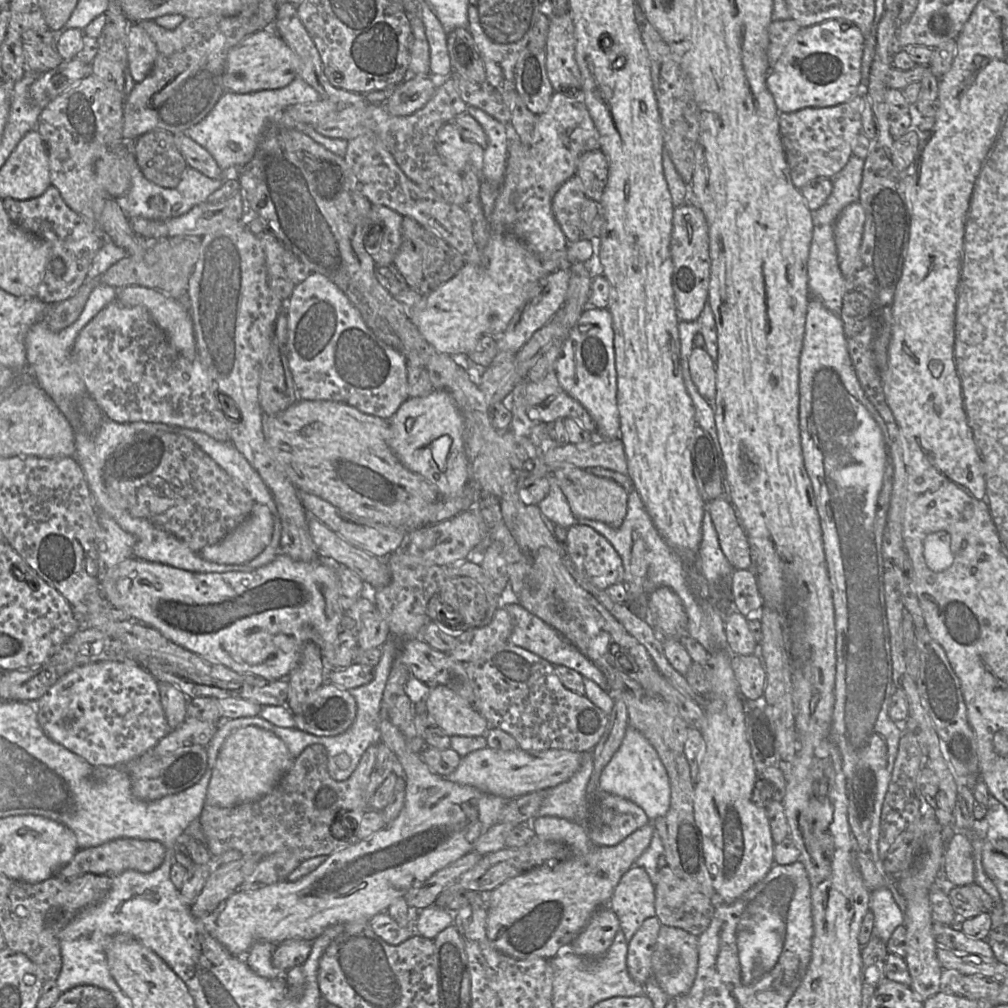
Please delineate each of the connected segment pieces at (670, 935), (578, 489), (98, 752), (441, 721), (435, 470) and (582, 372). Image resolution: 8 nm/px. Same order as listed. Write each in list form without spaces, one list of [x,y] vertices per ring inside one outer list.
[[[661,926],[652,956],[652,978],[670,999],[687,994],[698,968],[698,937],[682,929]]]
[[[579,467],[559,468],[550,477],[556,480],[577,518],[600,521],[611,528],[618,528],[623,523],[628,509],[628,492],[614,480],[593,475]]]
[[[133,659],[76,667],[33,704],[43,732],[94,766],[123,766],[151,750],[170,732],[158,680]]]
[[[438,685],[418,691],[425,693],[426,709],[431,723],[444,730],[448,736],[481,736],[486,735],[489,730],[489,723],[474,705],[448,687]]]
[[[432,390],[421,397],[409,397],[389,423],[389,444],[403,465],[431,483],[440,497],[459,495],[468,482],[468,461],[463,441],[463,418],[450,394]]]
[[[587,307],[564,342],[554,369],[561,388],[587,410],[596,425],[595,435],[603,439],[620,439],[613,339],[608,309]]]

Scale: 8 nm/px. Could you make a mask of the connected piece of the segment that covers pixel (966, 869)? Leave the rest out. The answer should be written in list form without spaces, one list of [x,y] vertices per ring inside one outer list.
[[[955,833],[946,847],[943,877],[953,887],[975,883],[973,847],[968,838],[960,833]]]

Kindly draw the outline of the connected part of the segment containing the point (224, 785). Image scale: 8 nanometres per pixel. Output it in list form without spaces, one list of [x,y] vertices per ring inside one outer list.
[[[255,725],[233,731],[222,745],[207,789],[207,803],[223,808],[252,802],[269,794],[290,770],[294,757],[273,732]]]

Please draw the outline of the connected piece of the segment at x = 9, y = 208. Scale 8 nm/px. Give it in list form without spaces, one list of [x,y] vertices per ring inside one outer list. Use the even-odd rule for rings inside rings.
[[[50,185],[50,186],[47,188],[47,190],[46,190],[42,195],[40,195],[40,196],[38,196],[38,197],[36,197],[36,198],[32,198],[32,199],[28,199],[28,200],[4,199],[4,200],[3,200],[3,206],[4,206],[4,208],[5,208],[6,212],[7,212],[7,214],[8,214],[8,216],[10,217],[10,219],[11,219],[16,225],[18,225],[19,227],[23,228],[24,230],[26,230],[26,231],[28,231],[28,232],[34,234],[34,235],[36,235],[36,236],[42,238],[42,239],[45,240],[45,241],[47,242],[47,244],[49,245],[49,248],[50,248],[50,259],[51,259],[51,261],[49,261],[49,263],[47,263],[47,266],[46,266],[46,268],[45,268],[43,278],[42,278],[42,280],[41,280],[41,283],[40,283],[40,285],[39,285],[39,287],[38,287],[38,290],[37,290],[37,293],[36,293],[37,298],[38,298],[39,300],[41,300],[42,302],[46,303],[46,304],[58,304],[58,303],[64,301],[64,300],[68,299],[69,297],[71,297],[71,296],[82,286],[82,284],[85,282],[86,277],[87,277],[87,272],[88,272],[88,270],[89,270],[89,268],[90,268],[90,266],[91,266],[91,263],[92,263],[92,261],[93,261],[95,255],[97,254],[97,252],[98,252],[99,249],[101,248],[101,246],[104,244],[104,241],[106,240],[105,237],[102,235],[102,233],[101,233],[101,232],[99,231],[99,229],[97,228],[97,226],[96,226],[96,224],[95,224],[95,222],[94,222],[94,219],[88,219],[88,218],[82,216],[81,214],[75,212],[74,210],[72,210],[69,206],[67,206],[67,204],[65,203],[65,201],[63,200],[62,196],[61,196],[59,190],[58,190],[56,187],[52,186],[52,185]],[[55,258],[61,258],[61,259],[64,261],[65,265],[66,265],[66,271],[65,271],[65,273],[64,273],[64,275],[63,275],[62,277],[57,277],[57,276],[52,272],[51,262],[52,262],[52,260],[54,260]]]

